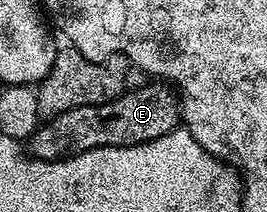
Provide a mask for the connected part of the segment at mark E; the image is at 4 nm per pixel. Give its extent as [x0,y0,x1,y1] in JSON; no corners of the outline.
[30,82,180,161]

